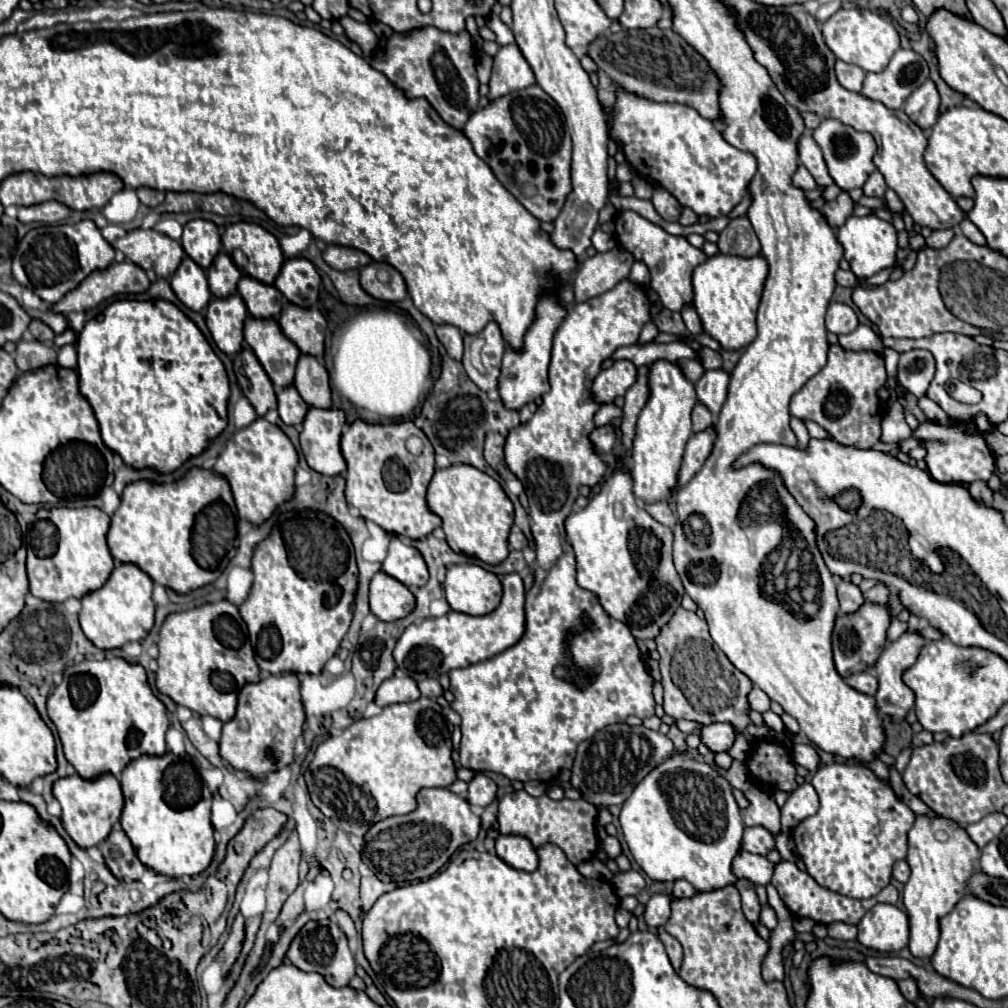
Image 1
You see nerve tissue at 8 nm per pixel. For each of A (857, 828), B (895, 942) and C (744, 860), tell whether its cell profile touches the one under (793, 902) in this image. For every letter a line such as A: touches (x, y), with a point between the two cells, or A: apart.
A: touches (842, 893)
B: touches (872, 907)
C: touches (773, 873)

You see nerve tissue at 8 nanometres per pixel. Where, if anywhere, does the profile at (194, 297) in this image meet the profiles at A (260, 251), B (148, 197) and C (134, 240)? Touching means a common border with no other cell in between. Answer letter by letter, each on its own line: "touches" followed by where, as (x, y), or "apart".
A: apart
B: apart
C: touches (177, 266)

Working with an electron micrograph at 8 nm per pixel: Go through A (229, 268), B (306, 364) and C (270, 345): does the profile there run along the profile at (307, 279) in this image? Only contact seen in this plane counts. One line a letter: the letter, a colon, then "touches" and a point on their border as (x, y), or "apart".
A: apart
B: apart
C: apart

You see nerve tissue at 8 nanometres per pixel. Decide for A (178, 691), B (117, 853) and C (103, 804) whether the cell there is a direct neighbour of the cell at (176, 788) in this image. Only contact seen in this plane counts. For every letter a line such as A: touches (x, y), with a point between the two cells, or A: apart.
A: apart
B: touches (131, 843)
C: touches (123, 797)

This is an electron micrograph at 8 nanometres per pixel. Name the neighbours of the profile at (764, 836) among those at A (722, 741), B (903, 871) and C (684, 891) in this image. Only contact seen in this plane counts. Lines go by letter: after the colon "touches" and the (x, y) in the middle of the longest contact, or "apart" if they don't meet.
A: apart
B: apart
C: apart

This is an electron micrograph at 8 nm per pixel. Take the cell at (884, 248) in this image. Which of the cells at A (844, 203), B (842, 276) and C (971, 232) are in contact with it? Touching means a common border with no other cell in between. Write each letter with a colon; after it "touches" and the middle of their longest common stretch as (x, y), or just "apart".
A: touches (845, 221)
B: touches (854, 273)
C: apart

